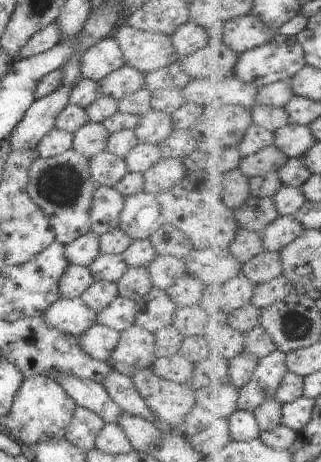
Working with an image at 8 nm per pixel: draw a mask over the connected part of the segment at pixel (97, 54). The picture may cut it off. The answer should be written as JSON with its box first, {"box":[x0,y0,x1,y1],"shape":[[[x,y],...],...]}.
{"box":[80,36,126,82],"shape":[[[113,36],[102,37],[92,48],[88,48],[80,60],[80,72],[84,78],[99,82],[112,72],[126,65],[122,50]]]}

